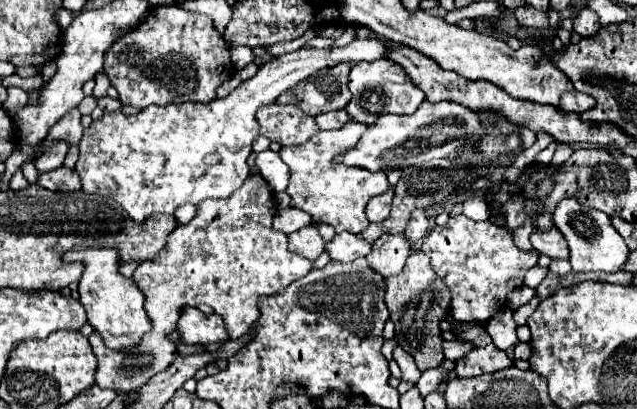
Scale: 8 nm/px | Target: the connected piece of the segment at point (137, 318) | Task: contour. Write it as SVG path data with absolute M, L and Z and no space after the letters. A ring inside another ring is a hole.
M81 249L61 255L63 261L79 261L85 265L79 279L79 301L87 311L89 325L103 337L109 349L123 349L137 345L145 331L151 329L151 321L143 309L145 295L135 287L133 279L119 273L119 255L115 249Z

